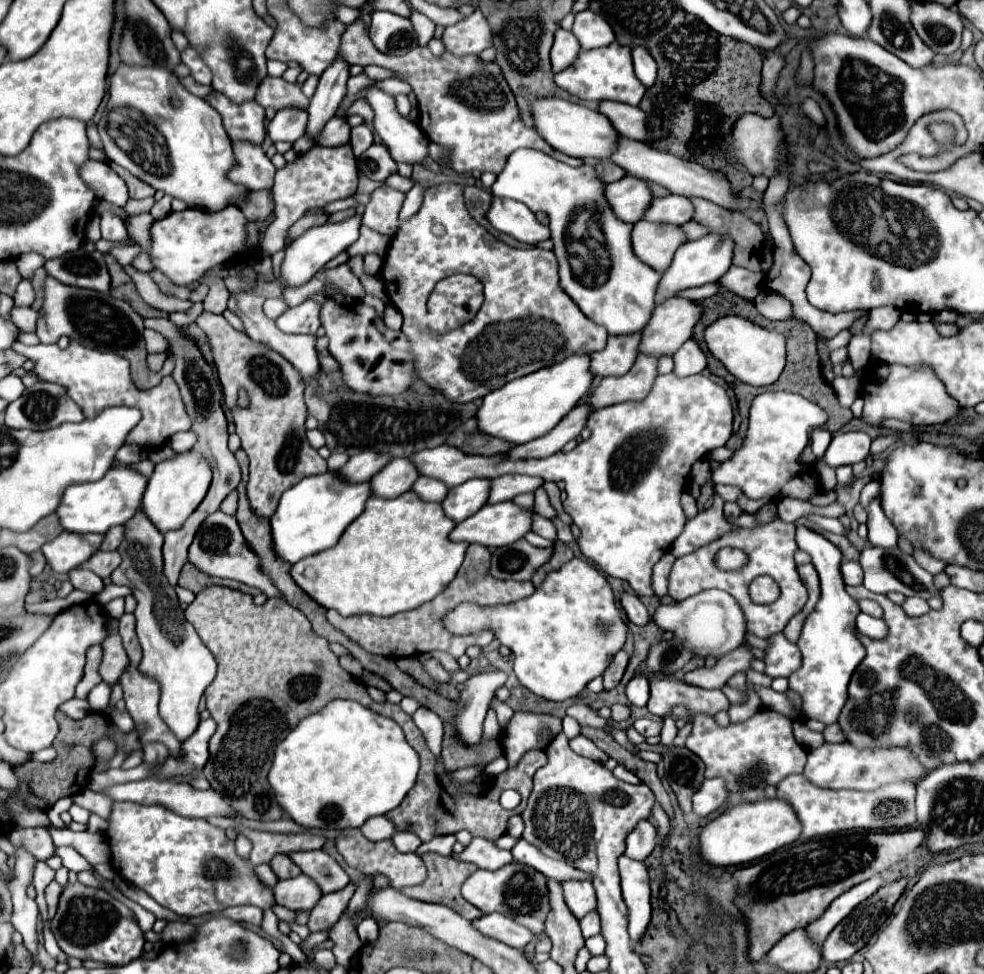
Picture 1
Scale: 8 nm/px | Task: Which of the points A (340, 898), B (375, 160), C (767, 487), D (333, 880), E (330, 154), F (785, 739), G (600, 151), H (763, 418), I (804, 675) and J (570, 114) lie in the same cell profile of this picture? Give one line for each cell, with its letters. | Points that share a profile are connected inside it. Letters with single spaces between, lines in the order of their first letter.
A
B
C H
D
E
F
G J
I

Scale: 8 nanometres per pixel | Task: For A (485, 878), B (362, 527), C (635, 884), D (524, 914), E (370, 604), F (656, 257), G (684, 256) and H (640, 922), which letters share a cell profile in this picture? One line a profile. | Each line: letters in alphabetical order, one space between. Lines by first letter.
A D
B E
C H
F
G

